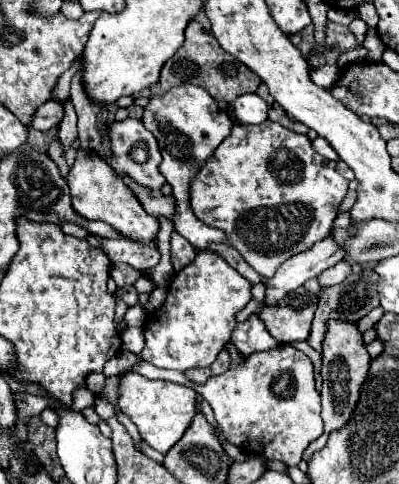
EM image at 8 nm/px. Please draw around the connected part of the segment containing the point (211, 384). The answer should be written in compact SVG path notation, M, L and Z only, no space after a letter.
M227 344L225 348L231 356L229 370L219 376L211 376L203 385L189 381L182 372L157 368L143 360L135 364L130 372L139 373L149 379L163 379L193 388L211 404L217 420L217 430L225 436L229 444L241 448L247 454L259 454L267 460L279 460L285 466L297 466L305 448L323 434L321 398L315 386L313 362L303 352L287 344L279 344L277 348L265 352L253 352L251 356L239 356L239 350L233 344Z

